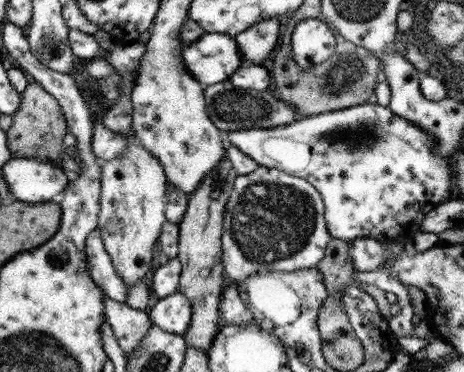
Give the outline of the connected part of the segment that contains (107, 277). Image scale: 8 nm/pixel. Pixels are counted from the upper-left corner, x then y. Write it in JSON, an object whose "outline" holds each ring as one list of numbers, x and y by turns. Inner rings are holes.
{"outline":[[98,228,87,235,85,254,88,273,95,284,105,295,115,299,115,302,125,303,128,286,115,270,110,254,107,254,106,246,103,246,102,235]]}

